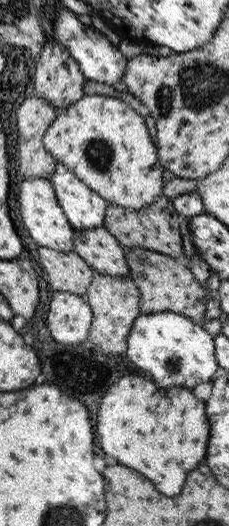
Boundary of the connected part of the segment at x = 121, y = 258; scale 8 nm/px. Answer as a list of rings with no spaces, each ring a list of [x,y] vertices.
[[[101,225],[83,231],[74,231],[73,250],[83,258],[94,273],[127,276],[124,248]]]

